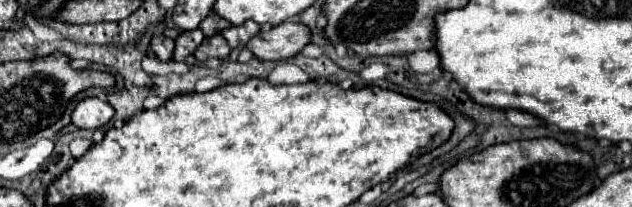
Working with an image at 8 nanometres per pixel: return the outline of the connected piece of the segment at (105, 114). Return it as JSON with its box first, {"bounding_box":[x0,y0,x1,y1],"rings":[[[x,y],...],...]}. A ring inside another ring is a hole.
{"bounding_box":[72,97,114,129],"rings":[[[86,97],[74,107],[72,123],[78,129],[98,129],[104,123],[108,123],[112,115],[114,115],[114,109],[110,107],[110,103],[100,101],[98,97]]]}

